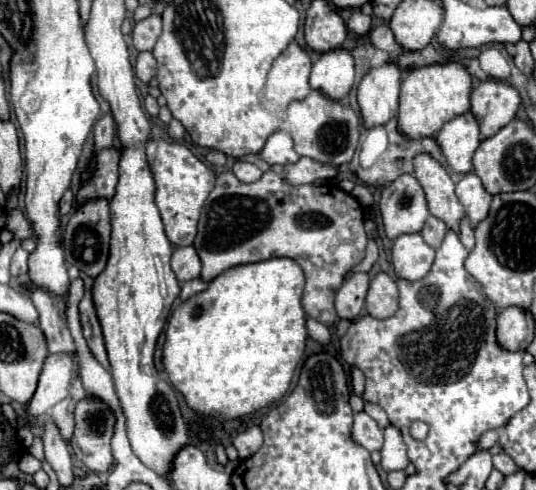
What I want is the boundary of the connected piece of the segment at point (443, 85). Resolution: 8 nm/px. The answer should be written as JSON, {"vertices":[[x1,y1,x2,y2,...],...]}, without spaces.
{"vertices":[[461,63,429,65,407,71,399,97,399,131,411,139,435,135,447,121,469,111,469,95,471,75]]}

